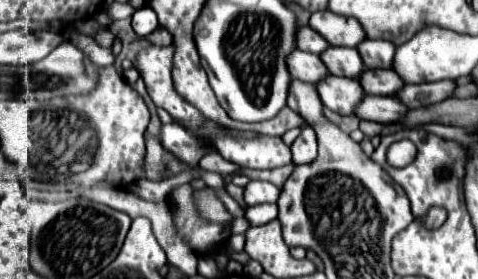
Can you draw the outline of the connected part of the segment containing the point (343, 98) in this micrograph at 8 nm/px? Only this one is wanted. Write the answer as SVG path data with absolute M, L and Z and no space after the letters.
M332 76L332 78L328 78L328 82L324 82L324 86L320 86L318 94L326 108L330 108L342 116L350 116L350 114L354 114L356 106L362 102L364 88L362 88L360 80Z

